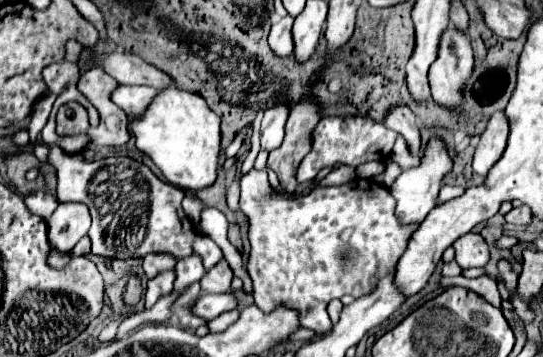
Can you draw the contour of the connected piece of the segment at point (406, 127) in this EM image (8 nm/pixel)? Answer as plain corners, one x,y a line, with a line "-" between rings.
409,107
391,109
385,117
385,127
389,127
395,133
403,135
403,139
407,141
407,147
413,155
419,153
421,135
419,135
419,127
417,127
417,117
409,111

